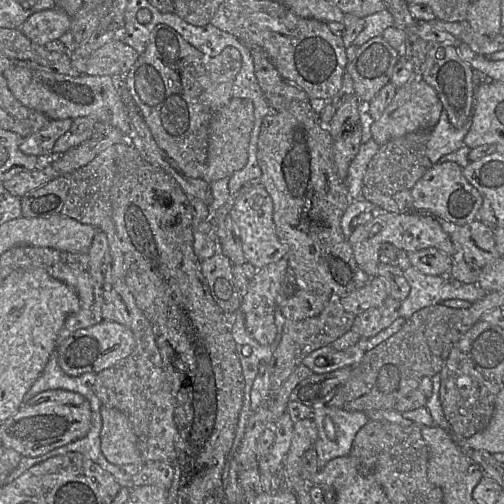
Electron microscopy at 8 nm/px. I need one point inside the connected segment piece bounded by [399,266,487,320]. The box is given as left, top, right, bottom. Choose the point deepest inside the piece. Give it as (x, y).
(425, 290)

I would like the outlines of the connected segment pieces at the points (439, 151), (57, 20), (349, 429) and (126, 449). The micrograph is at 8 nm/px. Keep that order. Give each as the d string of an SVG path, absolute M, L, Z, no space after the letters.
M442 111L438 123L431 129L426 154L431 163L438 163L444 155L459 150L464 144L464 137L471 127L471 118L460 129L455 129L449 122L446 111Z
M55 7L32 14L20 27L20 31L32 42L44 46L59 40L70 31L71 18L62 9Z
M328 405L313 408L318 437L314 448L321 470L330 460L348 456L358 431L369 421L365 412L347 411Z
M101 406L101 451L109 462L123 466L143 463L137 438L128 417L120 410Z

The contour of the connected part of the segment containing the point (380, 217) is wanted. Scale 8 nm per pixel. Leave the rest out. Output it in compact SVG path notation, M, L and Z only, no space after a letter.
M378 210L371 221L353 229L348 242L353 249L358 267L371 277L378 276L380 248L386 242L406 252L436 248L453 259L462 259L457 256L456 248L450 236L441 227L439 220L431 214L416 211L394 214Z

